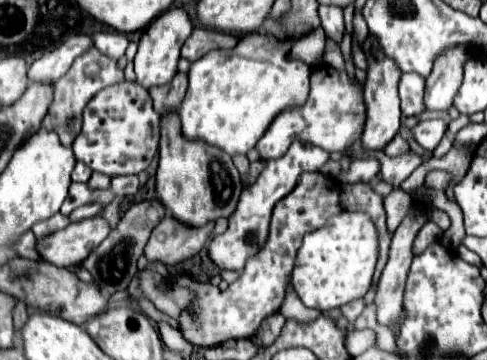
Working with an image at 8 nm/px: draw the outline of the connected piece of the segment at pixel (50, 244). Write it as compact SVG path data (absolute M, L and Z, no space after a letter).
M94 216L94 218L86 218L82 222L74 222L68 224L64 230L54 232L52 236L46 236L44 240L38 242L38 254L44 262L52 262L54 266L62 266L62 268L74 268L80 266L80 262L94 250L100 246L100 242L112 232L112 226L108 224L108 220L104 220L102 216Z

